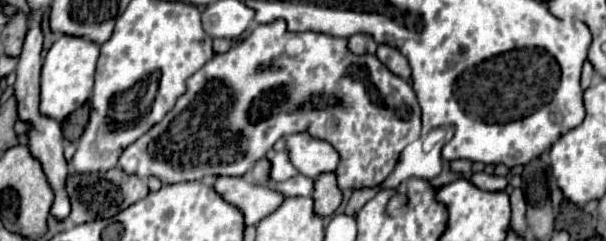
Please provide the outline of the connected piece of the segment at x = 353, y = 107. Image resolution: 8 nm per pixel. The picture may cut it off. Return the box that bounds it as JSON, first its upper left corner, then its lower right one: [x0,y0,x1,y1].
[119,20,421,190]

